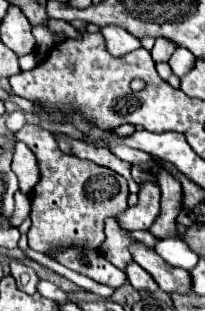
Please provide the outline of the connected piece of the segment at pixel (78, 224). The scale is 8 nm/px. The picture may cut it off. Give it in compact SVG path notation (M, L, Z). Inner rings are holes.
M25 125L17 133L17 139L31 147L31 151L39 159L41 169L41 181L31 191L33 223L27 233L29 247L45 253L49 245L77 245L77 241L85 241L85 245L93 245L95 249L99 249L101 239L105 239L105 219L115 217L117 213L127 209L127 181L107 167L61 153L53 135L39 125Z

